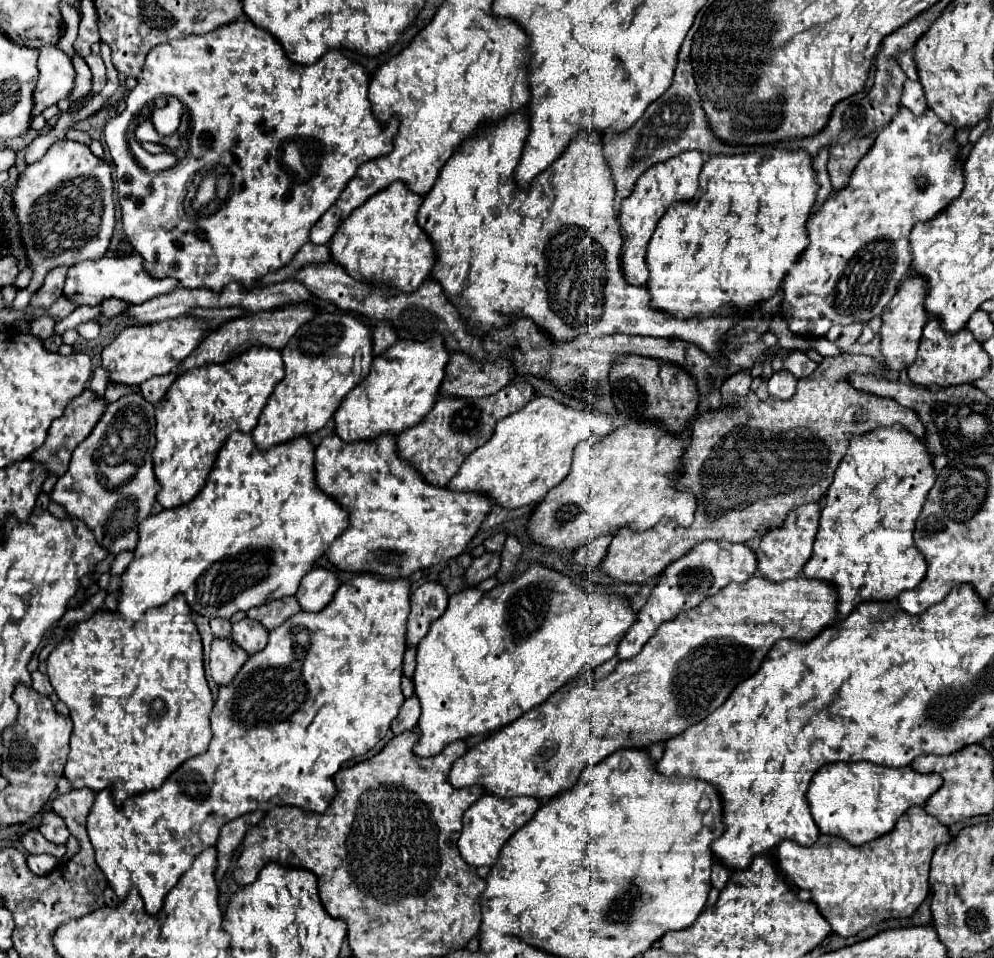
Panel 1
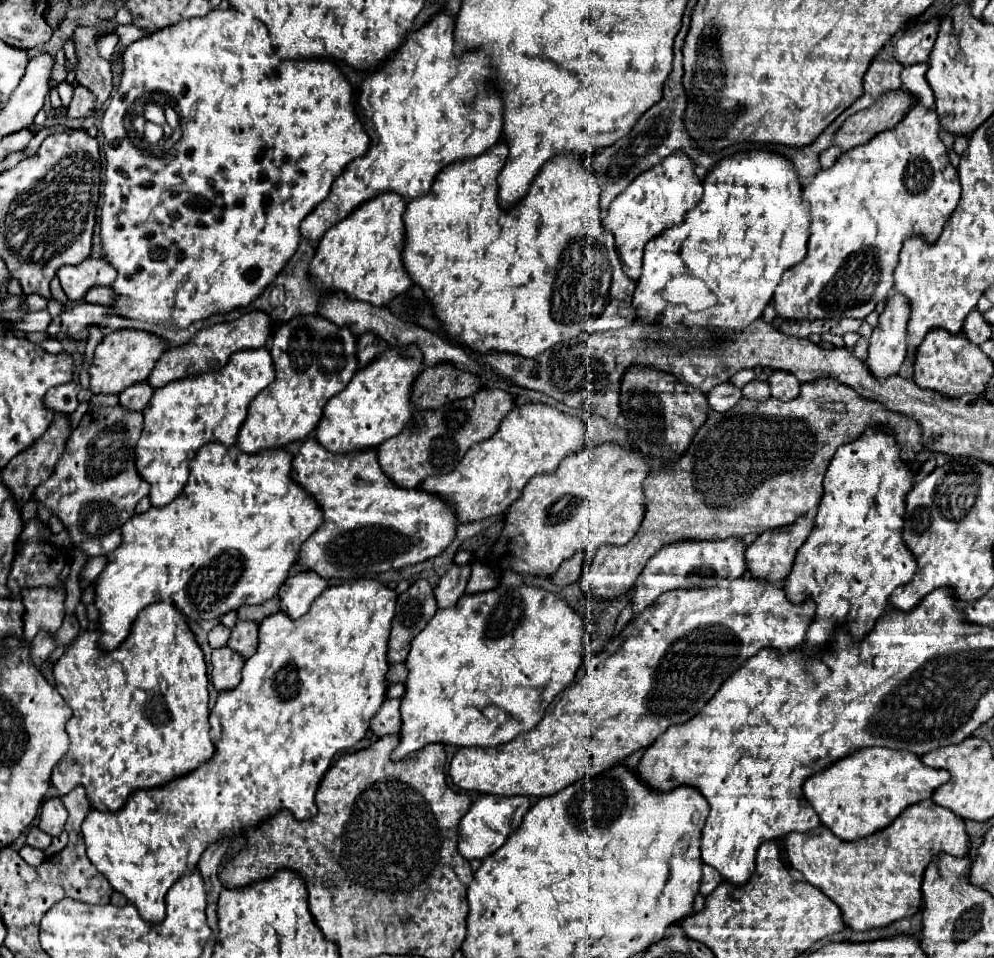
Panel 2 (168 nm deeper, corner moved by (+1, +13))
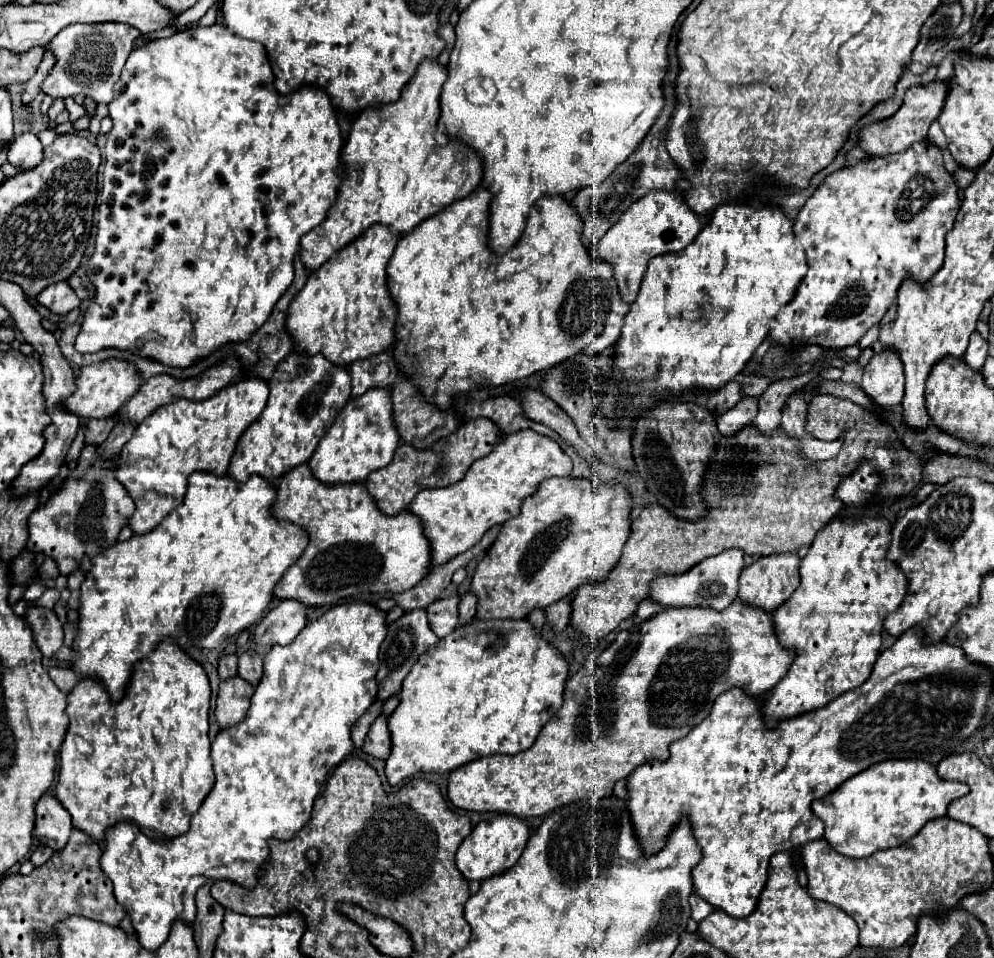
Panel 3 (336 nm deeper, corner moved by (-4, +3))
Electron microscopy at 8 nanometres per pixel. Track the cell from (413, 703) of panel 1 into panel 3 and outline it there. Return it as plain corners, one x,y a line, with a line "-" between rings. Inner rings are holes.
380,715
370,725
370,731
368,731
364,747
362,747
368,755
380,757
380,759
388,757
390,747
392,747
392,739
390,739
390,731
388,731
388,719
390,719
388,715

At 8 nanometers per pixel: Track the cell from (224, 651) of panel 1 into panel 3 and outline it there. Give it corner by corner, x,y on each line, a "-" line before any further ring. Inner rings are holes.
234,675
220,683
216,699
216,719
222,729
244,719
250,707
252,693
254,693
252,683
244,683
240,675

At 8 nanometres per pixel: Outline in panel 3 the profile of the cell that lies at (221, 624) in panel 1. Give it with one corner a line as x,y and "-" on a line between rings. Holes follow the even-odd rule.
234,653
222,655
218,659
218,675
220,675
220,679
226,679
226,677
236,675
236,663
238,663
238,657

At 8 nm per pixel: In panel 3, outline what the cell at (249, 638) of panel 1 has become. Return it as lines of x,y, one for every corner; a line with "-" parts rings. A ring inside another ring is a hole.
244,651
238,659
238,675
252,685
258,685
262,677
262,657
256,651

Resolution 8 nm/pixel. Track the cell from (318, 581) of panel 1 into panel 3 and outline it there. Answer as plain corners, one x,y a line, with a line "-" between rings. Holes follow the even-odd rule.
282,599
254,627
254,641
260,645
288,645
308,625
308,605
296,599

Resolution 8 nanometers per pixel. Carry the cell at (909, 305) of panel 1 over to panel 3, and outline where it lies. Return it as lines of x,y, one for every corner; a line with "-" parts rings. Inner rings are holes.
886,347
864,367
860,387
878,407
894,407
904,397
904,371
898,351

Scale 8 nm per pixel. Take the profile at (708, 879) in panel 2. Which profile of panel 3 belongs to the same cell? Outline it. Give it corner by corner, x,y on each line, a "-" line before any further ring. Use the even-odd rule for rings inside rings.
692,893
690,895
690,905
692,905
692,919
698,921
698,923
702,919
706,919
714,911
714,907
710,903
706,903
698,893

